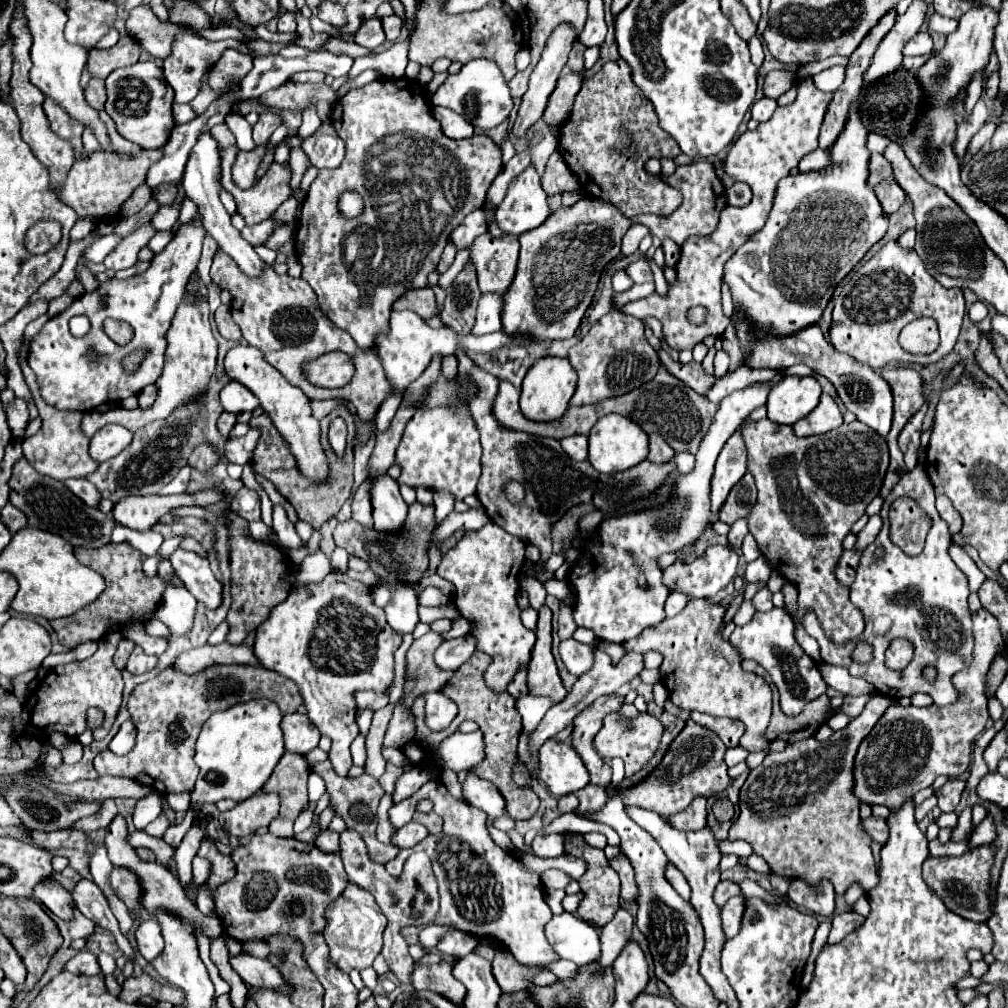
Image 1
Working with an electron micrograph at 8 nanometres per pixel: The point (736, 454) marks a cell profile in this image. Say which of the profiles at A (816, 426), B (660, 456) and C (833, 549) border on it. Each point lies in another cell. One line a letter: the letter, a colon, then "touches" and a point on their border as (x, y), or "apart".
A: apart
B: apart
C: touches (746, 448)

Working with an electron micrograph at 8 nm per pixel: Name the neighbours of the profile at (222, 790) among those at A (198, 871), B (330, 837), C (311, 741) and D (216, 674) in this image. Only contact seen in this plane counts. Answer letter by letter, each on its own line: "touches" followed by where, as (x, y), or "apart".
A: apart
B: apart
C: touches (282, 733)
D: touches (221, 710)

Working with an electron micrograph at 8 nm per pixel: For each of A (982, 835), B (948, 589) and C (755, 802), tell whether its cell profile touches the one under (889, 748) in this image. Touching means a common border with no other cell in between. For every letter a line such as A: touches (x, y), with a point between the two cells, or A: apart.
A: apart
B: touches (963, 669)
C: touches (857, 750)

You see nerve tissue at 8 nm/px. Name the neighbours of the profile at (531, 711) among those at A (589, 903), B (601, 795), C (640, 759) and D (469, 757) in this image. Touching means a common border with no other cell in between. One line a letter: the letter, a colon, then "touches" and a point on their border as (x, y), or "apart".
A: apart
B: apart
C: apart
D: apart

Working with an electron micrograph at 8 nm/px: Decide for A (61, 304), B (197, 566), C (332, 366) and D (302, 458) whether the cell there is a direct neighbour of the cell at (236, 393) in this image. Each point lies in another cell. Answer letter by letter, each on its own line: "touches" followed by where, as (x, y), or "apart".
A: apart
B: apart
C: apart
D: touches (247, 389)

